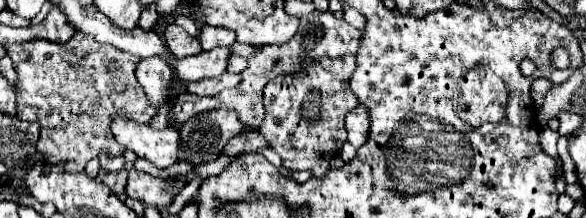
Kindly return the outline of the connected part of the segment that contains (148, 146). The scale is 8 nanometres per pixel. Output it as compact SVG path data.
M115 119L115 123L111 123L111 131L121 145L131 149L137 157L151 161L157 169L171 167L179 159L179 131L173 125L163 131L155 131L147 125Z

